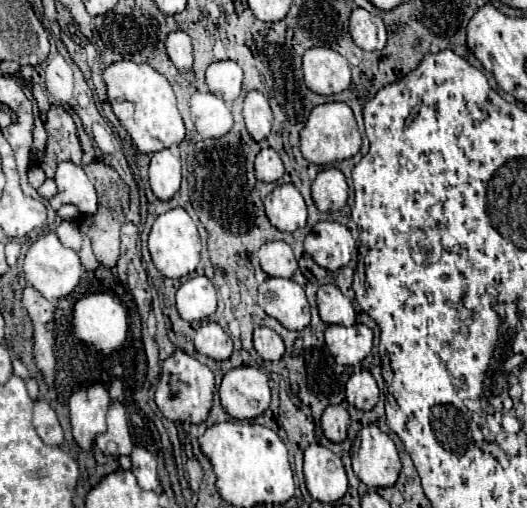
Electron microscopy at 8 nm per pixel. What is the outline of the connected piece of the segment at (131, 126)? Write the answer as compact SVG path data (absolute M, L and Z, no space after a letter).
M113 62L105 72L103 80L107 84L107 96L109 104L123 124L123 128L129 132L133 144L143 154L153 154L163 148L169 148L173 144L179 144L185 138L185 126L183 118L177 110L175 92L169 84L169 80L159 74L149 64L135 64L135 62Z

